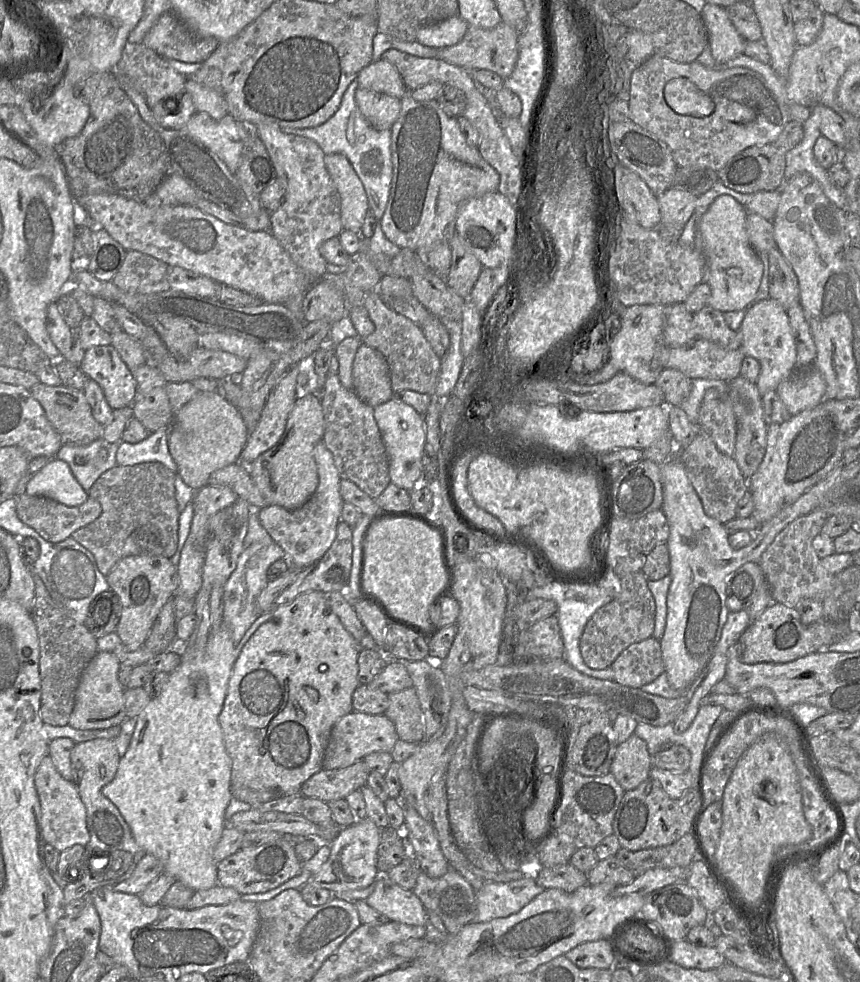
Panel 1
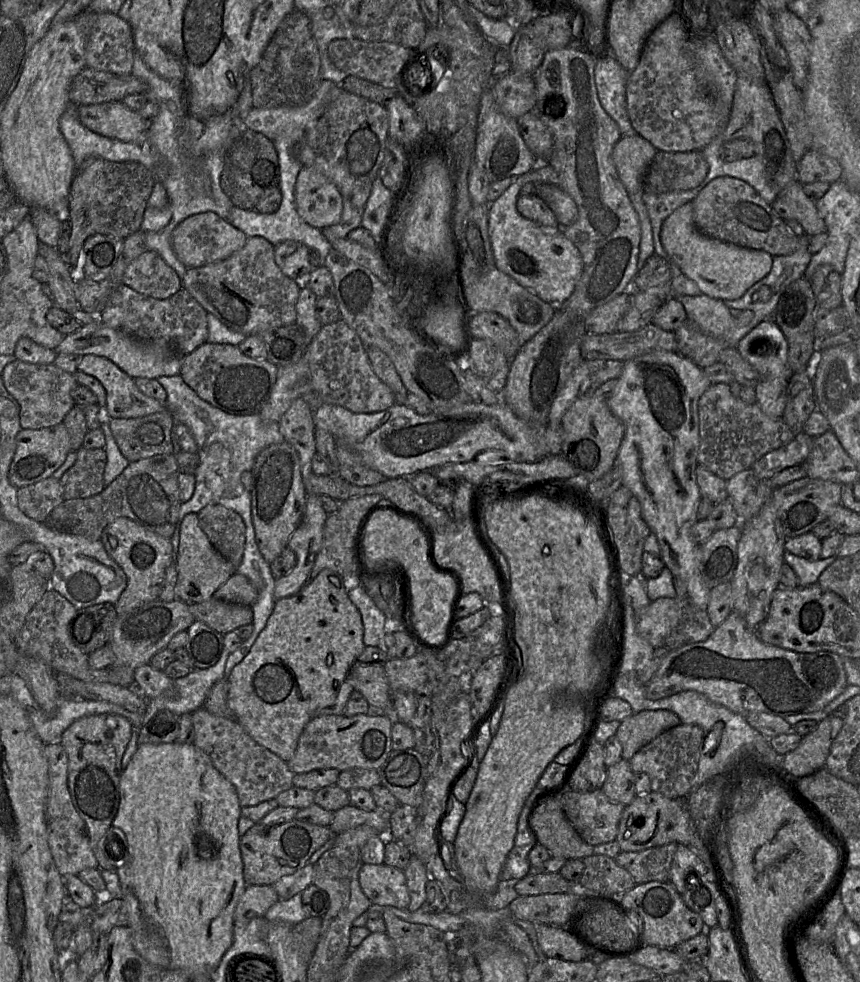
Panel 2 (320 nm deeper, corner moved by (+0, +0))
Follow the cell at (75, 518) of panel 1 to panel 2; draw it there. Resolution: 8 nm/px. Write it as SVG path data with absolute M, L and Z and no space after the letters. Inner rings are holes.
M52 476L17 489L16 498L19 510L39 523L45 523L50 513L64 501L60 481Z

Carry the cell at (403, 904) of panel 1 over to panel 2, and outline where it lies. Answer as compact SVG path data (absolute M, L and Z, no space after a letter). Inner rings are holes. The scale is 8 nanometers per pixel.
M363 864L359 884L372 905L407 909L410 895L403 870L386 864Z

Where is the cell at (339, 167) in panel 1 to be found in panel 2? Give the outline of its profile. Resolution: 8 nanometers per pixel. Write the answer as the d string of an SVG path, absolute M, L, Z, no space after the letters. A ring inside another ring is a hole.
M302 167L295 184L296 210L307 224L320 230L340 222L343 198L337 186L321 172Z

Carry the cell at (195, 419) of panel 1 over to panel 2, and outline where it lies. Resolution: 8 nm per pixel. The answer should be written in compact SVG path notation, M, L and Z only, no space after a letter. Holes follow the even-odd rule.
M94 354L84 355L79 360L77 370L95 377L105 388L106 406L103 408L103 414L106 419L135 418L167 409L165 403L141 392L135 383L135 379L106 357Z

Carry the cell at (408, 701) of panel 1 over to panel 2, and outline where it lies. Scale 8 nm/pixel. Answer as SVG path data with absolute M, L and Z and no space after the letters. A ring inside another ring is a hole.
M356 661L346 681L367 700L372 708L372 712L368 714L385 714L394 717L392 693L383 664Z

